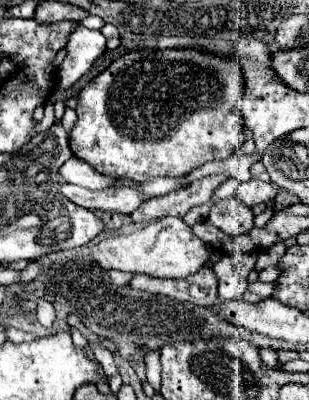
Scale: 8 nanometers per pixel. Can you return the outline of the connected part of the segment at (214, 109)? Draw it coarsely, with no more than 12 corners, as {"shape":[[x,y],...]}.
{"shape":[[137,50],[77,94],[73,154],[145,182],[237,154],[243,76]]}

